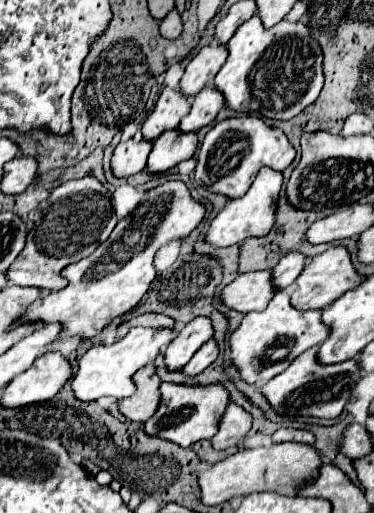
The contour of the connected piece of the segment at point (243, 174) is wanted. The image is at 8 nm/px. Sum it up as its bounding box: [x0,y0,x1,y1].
[194,115,294,199]

